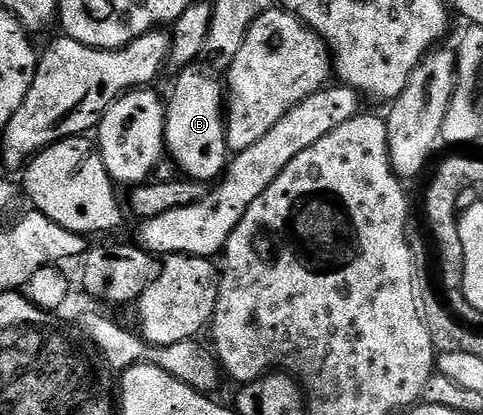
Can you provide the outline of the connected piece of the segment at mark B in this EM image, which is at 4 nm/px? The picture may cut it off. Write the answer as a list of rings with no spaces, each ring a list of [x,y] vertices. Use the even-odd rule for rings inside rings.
[[[193,63],[186,69],[179,70],[175,75],[176,86],[172,89],[172,98],[167,98],[166,108],[166,131],[164,132],[164,143],[169,158],[180,164],[180,169],[185,178],[194,181],[212,183],[223,174],[228,167],[230,150],[228,147],[228,136],[224,134],[226,124],[226,85],[212,73],[199,69],[199,64]]]

